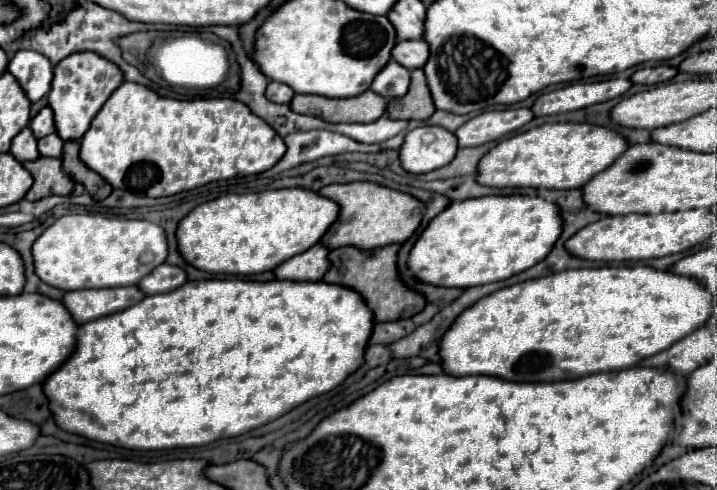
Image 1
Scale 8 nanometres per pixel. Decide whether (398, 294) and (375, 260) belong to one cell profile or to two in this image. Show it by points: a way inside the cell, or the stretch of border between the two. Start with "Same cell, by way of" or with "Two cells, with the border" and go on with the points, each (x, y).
Same cell, by way of (388, 276)

